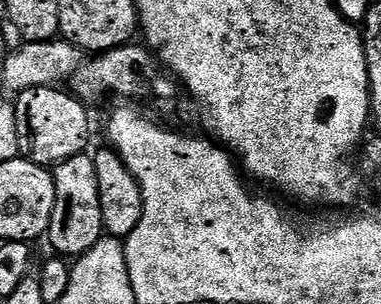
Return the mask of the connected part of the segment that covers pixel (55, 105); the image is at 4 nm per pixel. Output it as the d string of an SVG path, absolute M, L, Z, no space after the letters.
M48 87L34 90L26 101L25 129L26 132L27 129L31 132L30 160L36 161L39 165L54 167L88 152L87 140L91 137L91 117L87 114L88 106L74 93L63 87Z

